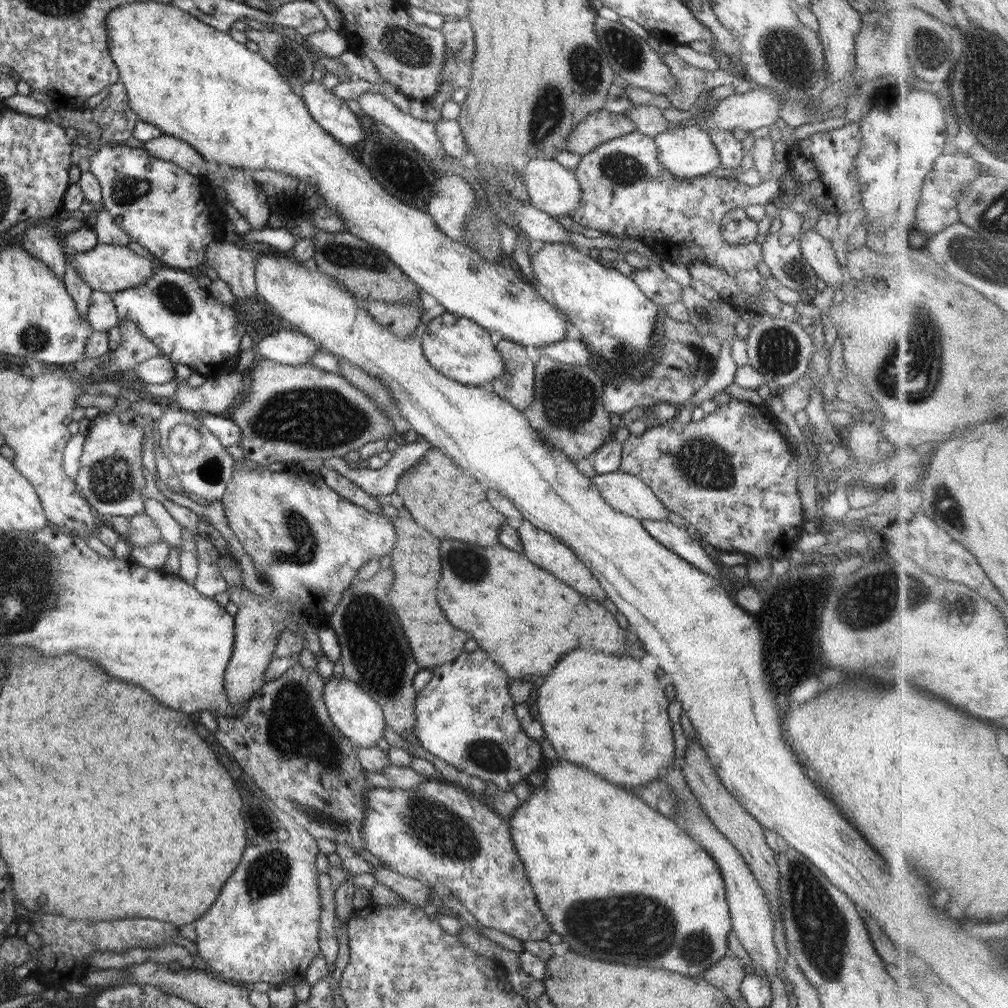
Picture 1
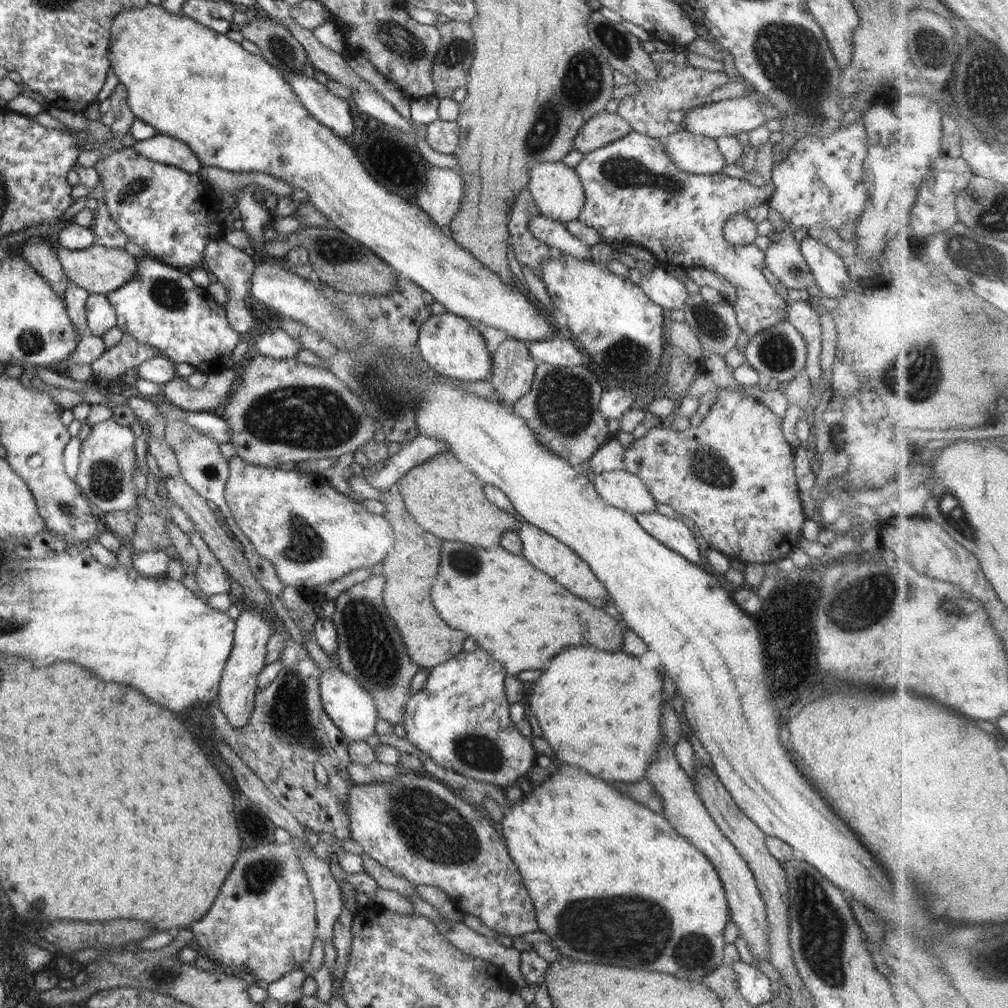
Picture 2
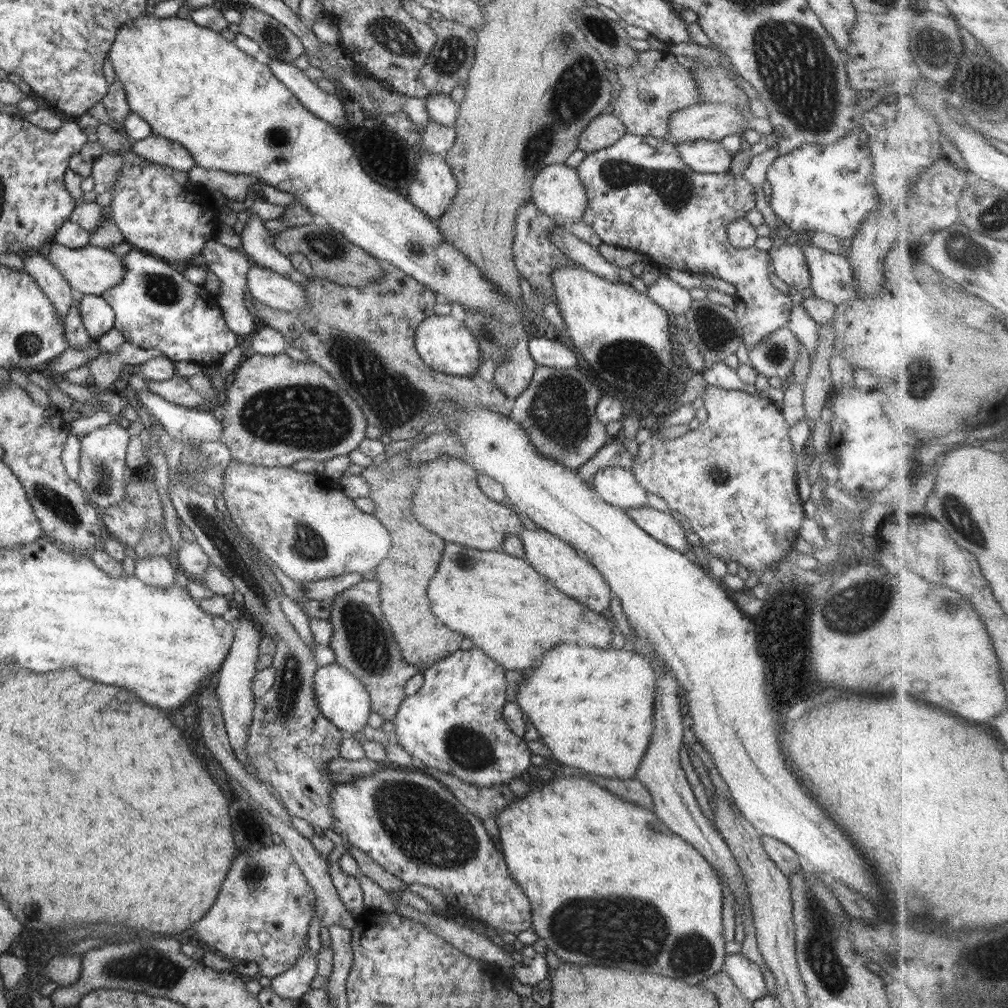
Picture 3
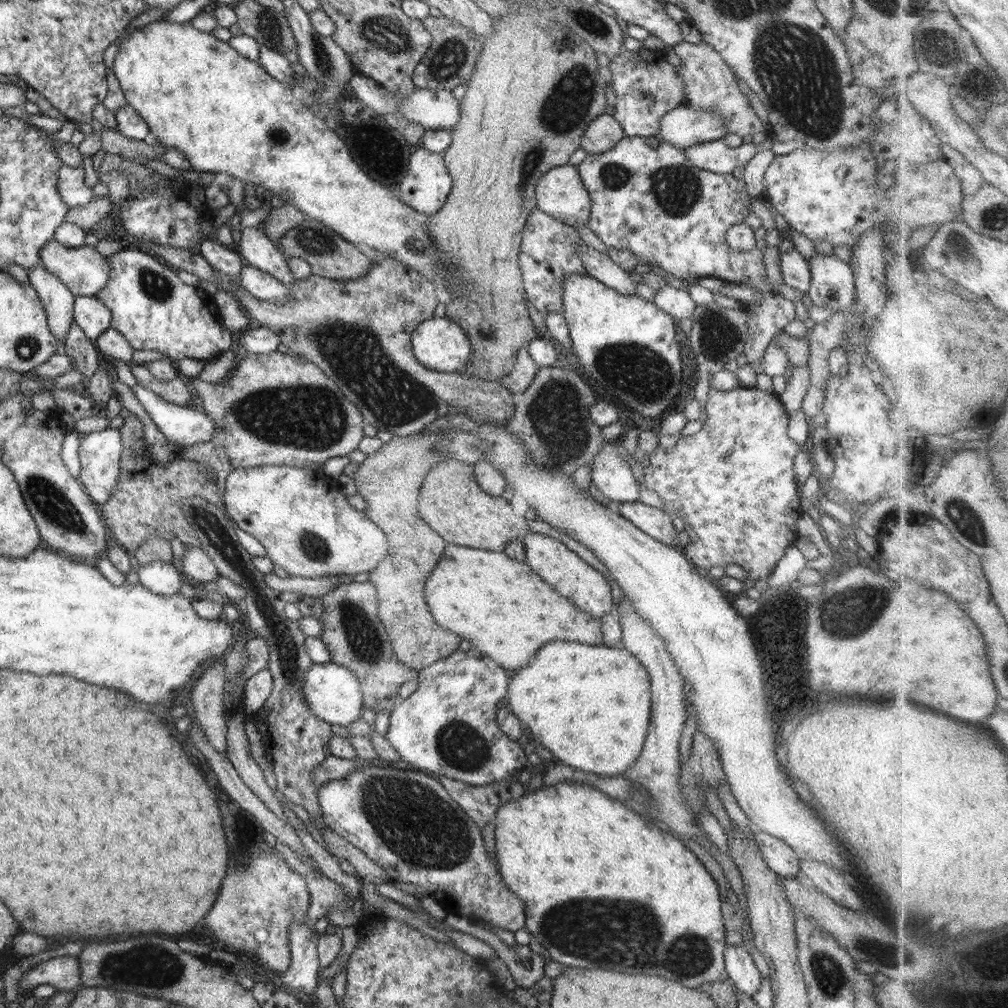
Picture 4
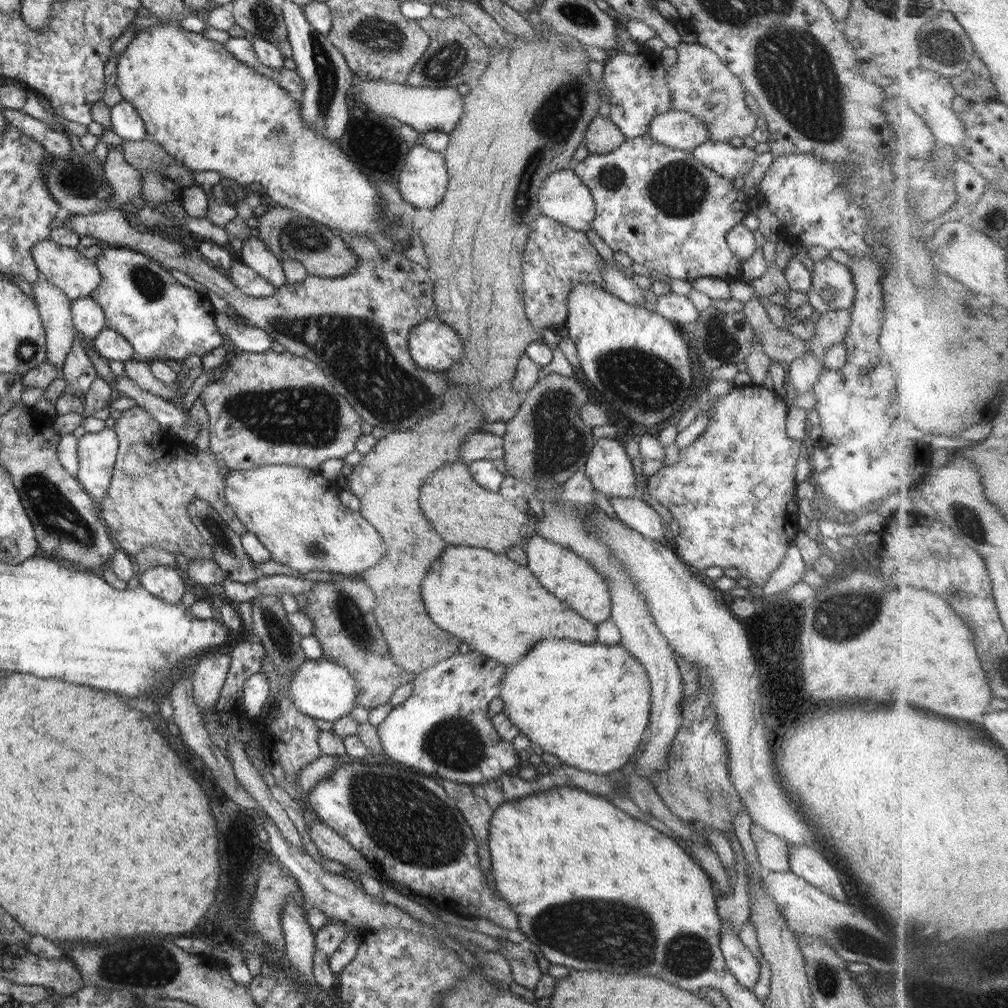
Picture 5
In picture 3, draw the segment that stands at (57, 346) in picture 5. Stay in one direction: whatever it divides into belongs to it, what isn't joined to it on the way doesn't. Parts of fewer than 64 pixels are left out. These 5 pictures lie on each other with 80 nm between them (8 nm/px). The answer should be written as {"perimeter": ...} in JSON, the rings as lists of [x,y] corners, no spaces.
{"perimeter":[[[33,254],[25,258],[24,268],[38,286],[45,291],[45,295],[53,302],[57,316],[66,318],[75,303],[76,292],[62,273],[43,254]]]}

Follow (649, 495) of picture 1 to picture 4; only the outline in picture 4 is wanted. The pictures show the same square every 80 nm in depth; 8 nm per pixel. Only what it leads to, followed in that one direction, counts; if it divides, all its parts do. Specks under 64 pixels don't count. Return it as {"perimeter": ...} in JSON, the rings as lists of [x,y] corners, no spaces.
{"perimeter":[[[606,441],[601,447],[602,450],[598,452],[596,458],[591,463],[591,481],[598,490],[603,494],[604,498],[608,498],[614,504],[620,504],[626,501],[637,501],[639,497],[638,483],[634,479],[632,469],[624,462],[618,452],[614,450],[616,442]]]}

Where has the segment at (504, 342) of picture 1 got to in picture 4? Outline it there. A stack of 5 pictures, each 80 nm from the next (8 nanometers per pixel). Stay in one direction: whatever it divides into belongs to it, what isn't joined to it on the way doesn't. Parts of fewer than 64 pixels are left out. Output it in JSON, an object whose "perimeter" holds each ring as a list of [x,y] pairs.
{"perimeter":[[[523,346],[518,351],[513,371],[503,376],[500,384],[514,396],[522,394],[532,385],[532,381],[540,368],[541,366],[531,359],[526,346]]]}

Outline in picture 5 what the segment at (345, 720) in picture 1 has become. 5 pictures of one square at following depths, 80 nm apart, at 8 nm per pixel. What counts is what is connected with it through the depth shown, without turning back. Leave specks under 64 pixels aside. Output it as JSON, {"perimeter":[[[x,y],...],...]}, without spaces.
{"perimeter":[[[324,658],[318,660],[306,659],[296,670],[296,674],[289,682],[287,696],[295,708],[311,716],[328,722],[348,716],[356,702],[356,680],[338,663],[330,662]]]}

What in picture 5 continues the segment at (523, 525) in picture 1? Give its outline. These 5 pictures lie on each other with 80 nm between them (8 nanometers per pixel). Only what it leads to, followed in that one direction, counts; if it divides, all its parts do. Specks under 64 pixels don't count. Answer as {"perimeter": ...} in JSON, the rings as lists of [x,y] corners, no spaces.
{"perimeter":[[[536,534],[527,538],[522,548],[527,554],[527,567],[540,580],[540,584],[575,610],[582,618],[594,625],[602,624],[611,618],[611,600],[608,583],[598,574],[591,564],[575,552],[546,540]]]}

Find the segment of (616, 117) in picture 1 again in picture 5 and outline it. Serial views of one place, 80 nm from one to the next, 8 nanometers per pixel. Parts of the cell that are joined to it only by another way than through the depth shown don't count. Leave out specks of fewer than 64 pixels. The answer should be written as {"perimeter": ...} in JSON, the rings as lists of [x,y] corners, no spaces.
{"perimeter":[[[600,114],[591,120],[586,129],[583,143],[591,154],[614,152],[627,138],[609,117]]]}

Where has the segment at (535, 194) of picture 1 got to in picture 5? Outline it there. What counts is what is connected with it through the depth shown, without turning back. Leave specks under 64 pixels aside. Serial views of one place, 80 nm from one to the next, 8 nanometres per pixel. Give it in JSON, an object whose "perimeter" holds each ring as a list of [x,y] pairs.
{"perimeter":[[[572,167],[557,170],[544,179],[538,202],[542,214],[568,228],[585,233],[592,228],[595,202]]]}

